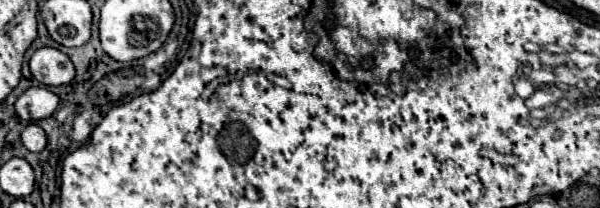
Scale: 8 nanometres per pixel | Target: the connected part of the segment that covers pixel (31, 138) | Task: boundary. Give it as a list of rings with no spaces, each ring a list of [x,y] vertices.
[[[29,124],[23,132],[21,132],[21,140],[23,140],[23,146],[31,152],[41,152],[47,144],[47,136],[43,132],[41,126],[37,124]]]

